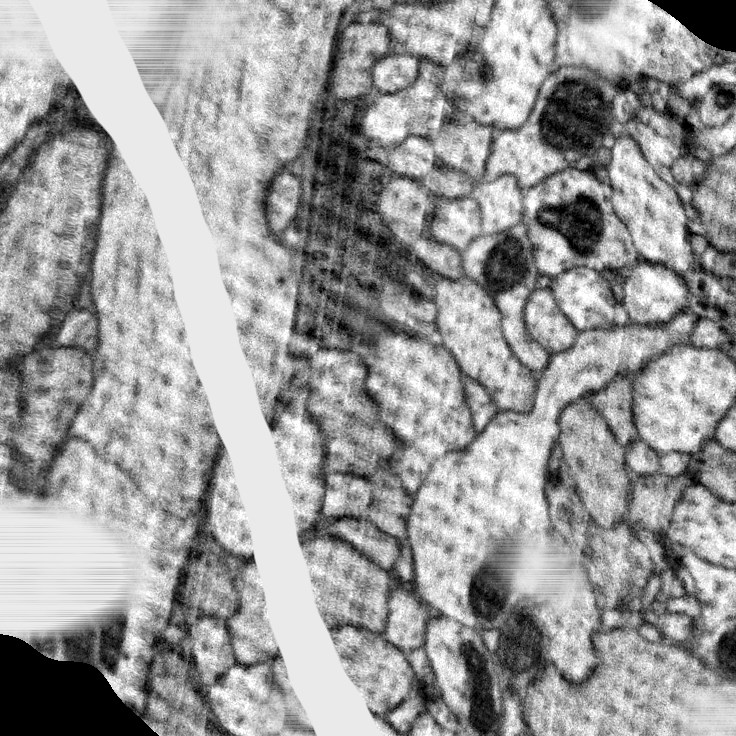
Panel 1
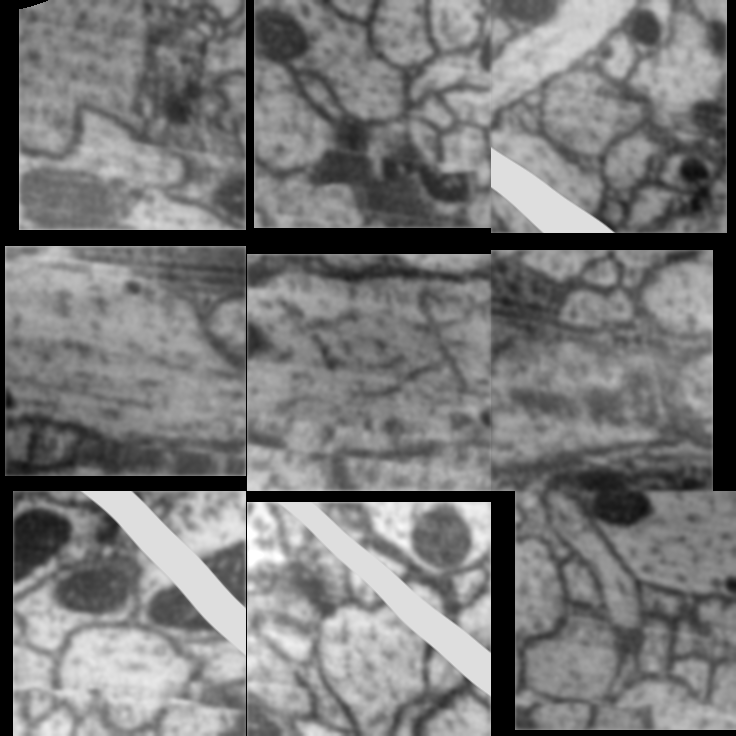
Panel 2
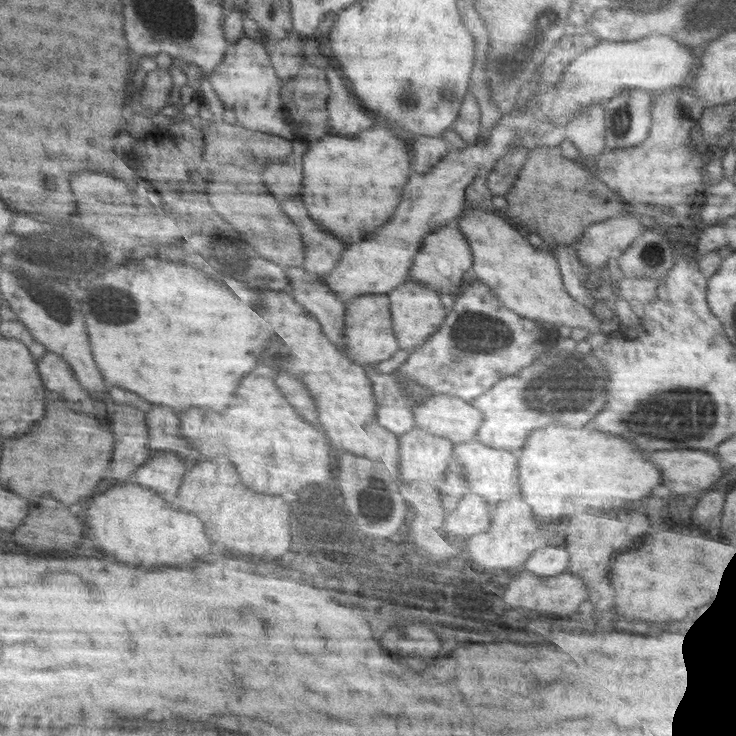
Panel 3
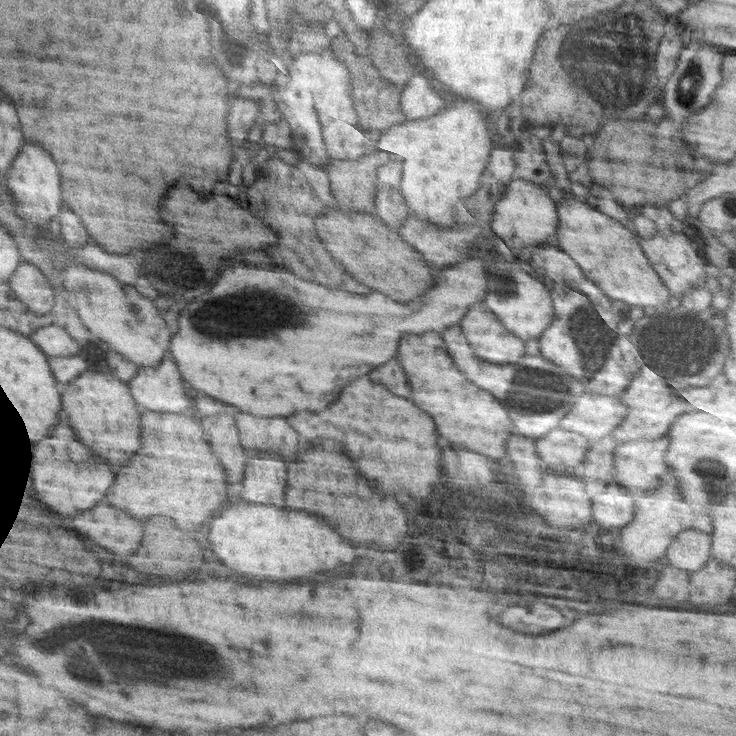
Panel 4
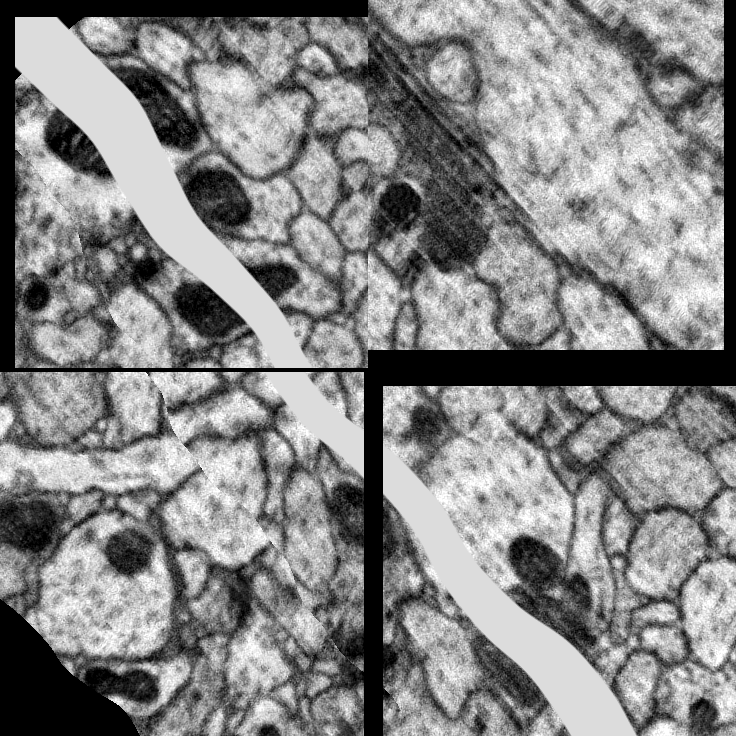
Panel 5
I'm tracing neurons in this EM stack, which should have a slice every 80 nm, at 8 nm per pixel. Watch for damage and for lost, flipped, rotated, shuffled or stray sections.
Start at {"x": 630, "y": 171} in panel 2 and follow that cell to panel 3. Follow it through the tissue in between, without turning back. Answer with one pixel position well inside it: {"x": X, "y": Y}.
{"x": 607, "y": 240}

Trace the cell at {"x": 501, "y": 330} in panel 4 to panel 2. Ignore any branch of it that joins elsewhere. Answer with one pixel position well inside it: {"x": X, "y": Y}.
{"x": 400, "y": 32}

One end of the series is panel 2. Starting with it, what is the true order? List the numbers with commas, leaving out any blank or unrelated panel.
2, 5, 3, 1, 4

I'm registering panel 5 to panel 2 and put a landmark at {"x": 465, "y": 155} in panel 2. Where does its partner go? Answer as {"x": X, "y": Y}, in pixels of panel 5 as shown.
{"x": 367, "y": 220}

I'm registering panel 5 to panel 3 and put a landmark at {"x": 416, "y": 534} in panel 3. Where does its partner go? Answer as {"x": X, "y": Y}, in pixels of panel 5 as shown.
{"x": 382, "y": 163}

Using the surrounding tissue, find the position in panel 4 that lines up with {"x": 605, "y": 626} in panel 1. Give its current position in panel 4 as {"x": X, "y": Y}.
{"x": 218, "y": 190}

